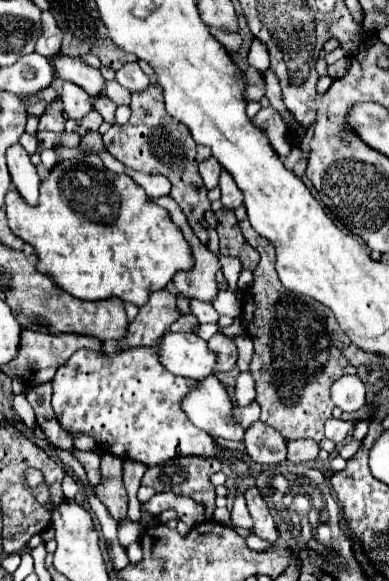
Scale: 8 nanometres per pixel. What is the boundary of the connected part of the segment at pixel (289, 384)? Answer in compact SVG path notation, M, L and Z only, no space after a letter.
M249 220L239 222L243 236L261 254L261 262L253 272L253 284L243 296L243 314L247 336L255 344L249 372L257 386L257 404L261 406L261 422L275 428L285 440L311 438L317 444L325 440L323 426L331 418L333 402L329 398L331 384L357 370L343 358L331 342L325 328L325 306L307 298L289 294L275 274L275 250L271 242L259 236Z

